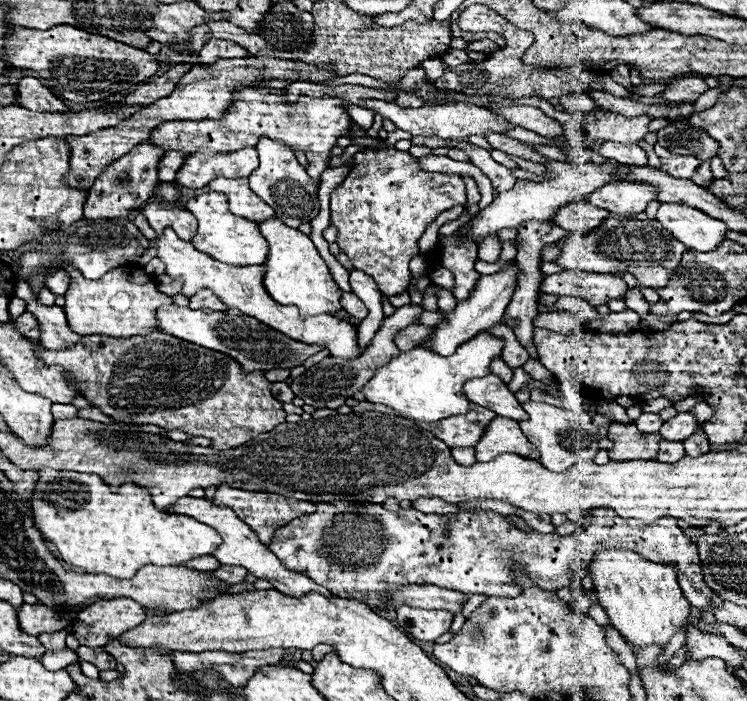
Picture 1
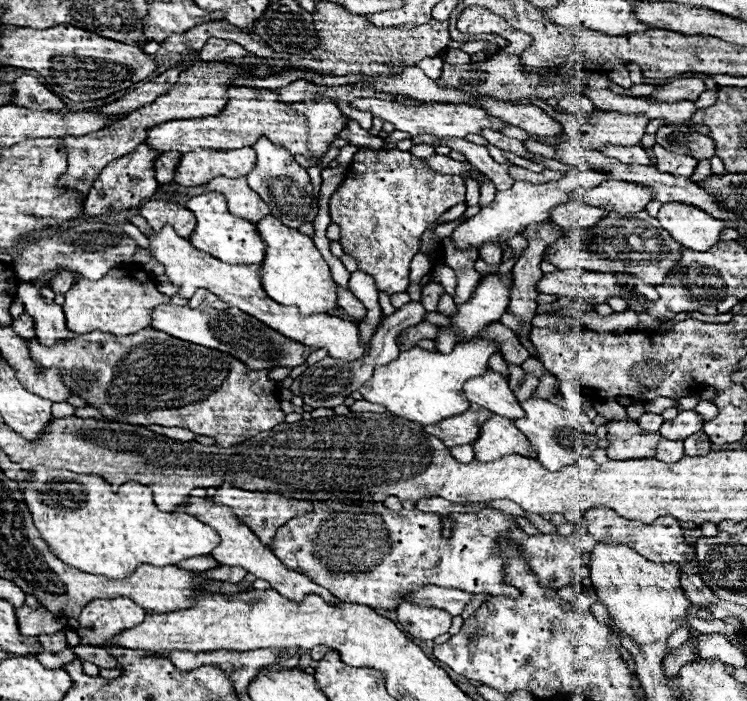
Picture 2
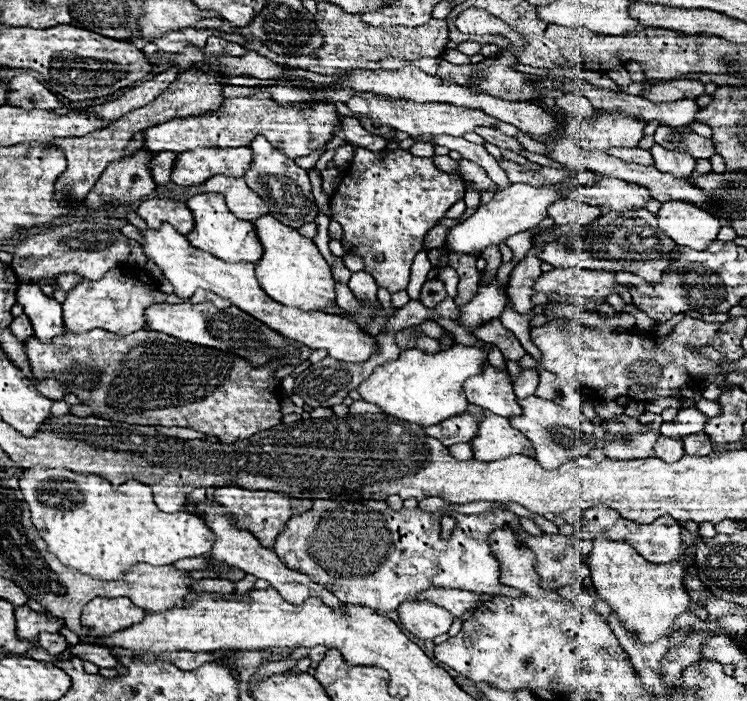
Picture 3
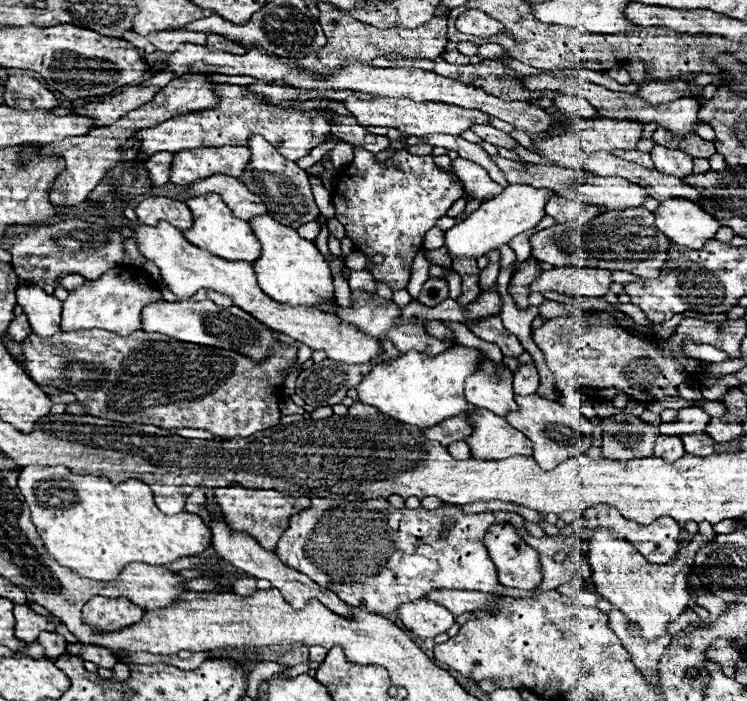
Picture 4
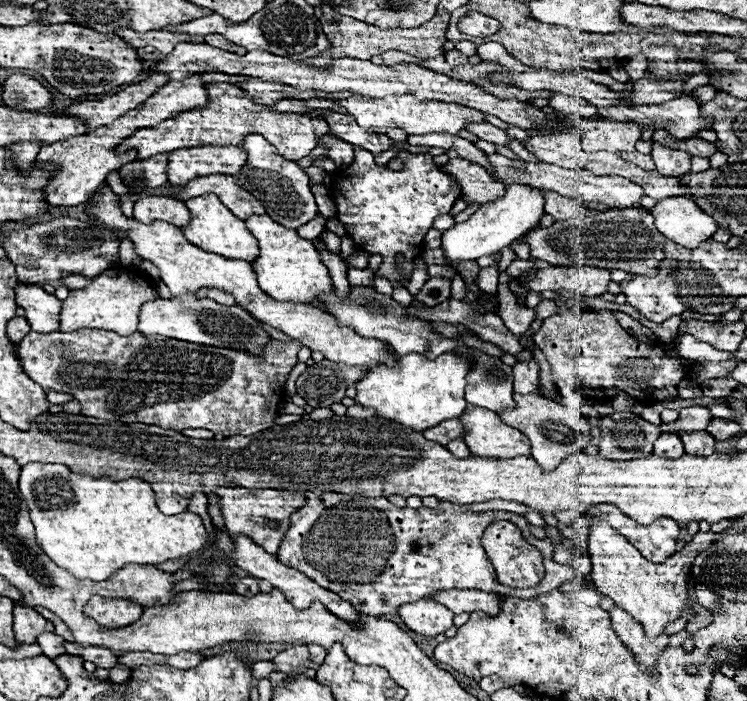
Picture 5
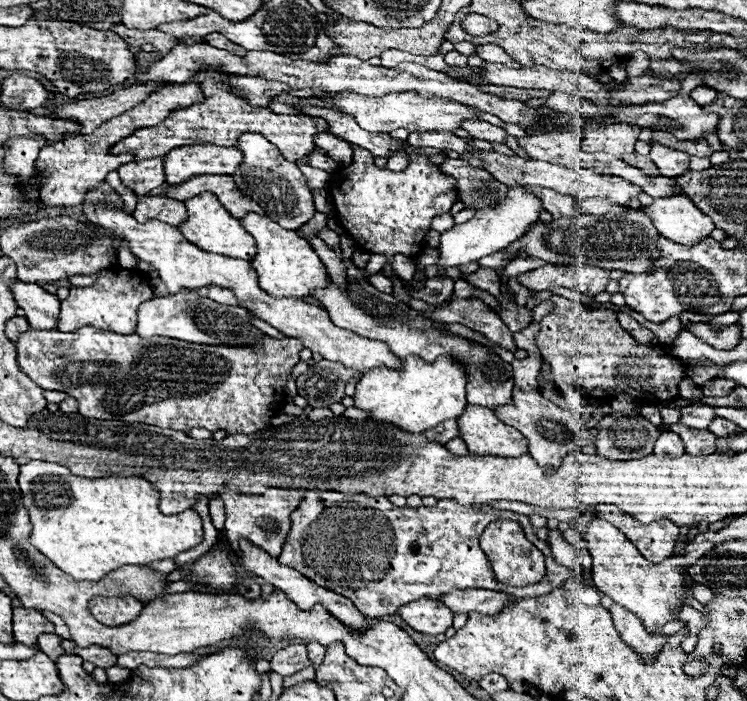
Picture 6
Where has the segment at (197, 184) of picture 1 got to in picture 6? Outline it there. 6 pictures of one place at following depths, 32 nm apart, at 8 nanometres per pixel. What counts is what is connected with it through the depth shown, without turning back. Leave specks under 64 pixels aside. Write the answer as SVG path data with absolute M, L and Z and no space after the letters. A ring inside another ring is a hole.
M192 144L174 148L164 156L164 174L168 184L182 184L192 176L218 174L228 176L240 166L242 152L238 148Z

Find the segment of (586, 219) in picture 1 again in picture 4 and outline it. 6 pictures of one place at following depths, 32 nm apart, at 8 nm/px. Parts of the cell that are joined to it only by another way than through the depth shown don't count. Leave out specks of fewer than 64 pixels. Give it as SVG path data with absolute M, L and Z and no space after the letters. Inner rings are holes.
M550 196L546 202L546 214L552 216L556 222L588 222L590 218L598 216L600 210L596 206L588 206L584 202L568 200L562 196Z

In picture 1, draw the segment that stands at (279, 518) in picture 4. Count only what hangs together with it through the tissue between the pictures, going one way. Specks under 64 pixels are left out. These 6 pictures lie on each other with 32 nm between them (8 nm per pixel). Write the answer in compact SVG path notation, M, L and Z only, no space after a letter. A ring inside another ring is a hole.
M220 486L214 494L214 504L216 506L228 506L236 512L236 516L246 522L260 538L262 544L270 544L272 536L276 532L276 528L288 524L290 520L302 516L302 514L312 514L316 508L312 502L302 502L302 500L294 500L294 498L284 498L280 494L268 494L268 492L248 492L248 490L238 490L238 488L228 488L228 486Z

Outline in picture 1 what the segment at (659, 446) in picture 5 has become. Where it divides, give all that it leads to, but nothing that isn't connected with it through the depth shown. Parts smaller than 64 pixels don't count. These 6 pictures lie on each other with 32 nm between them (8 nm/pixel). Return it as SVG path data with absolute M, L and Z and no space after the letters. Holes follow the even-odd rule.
M660 440L660 448L658 448L658 456L656 460L668 460L668 462L676 462L684 458L684 446L682 442L672 442L672 440Z

